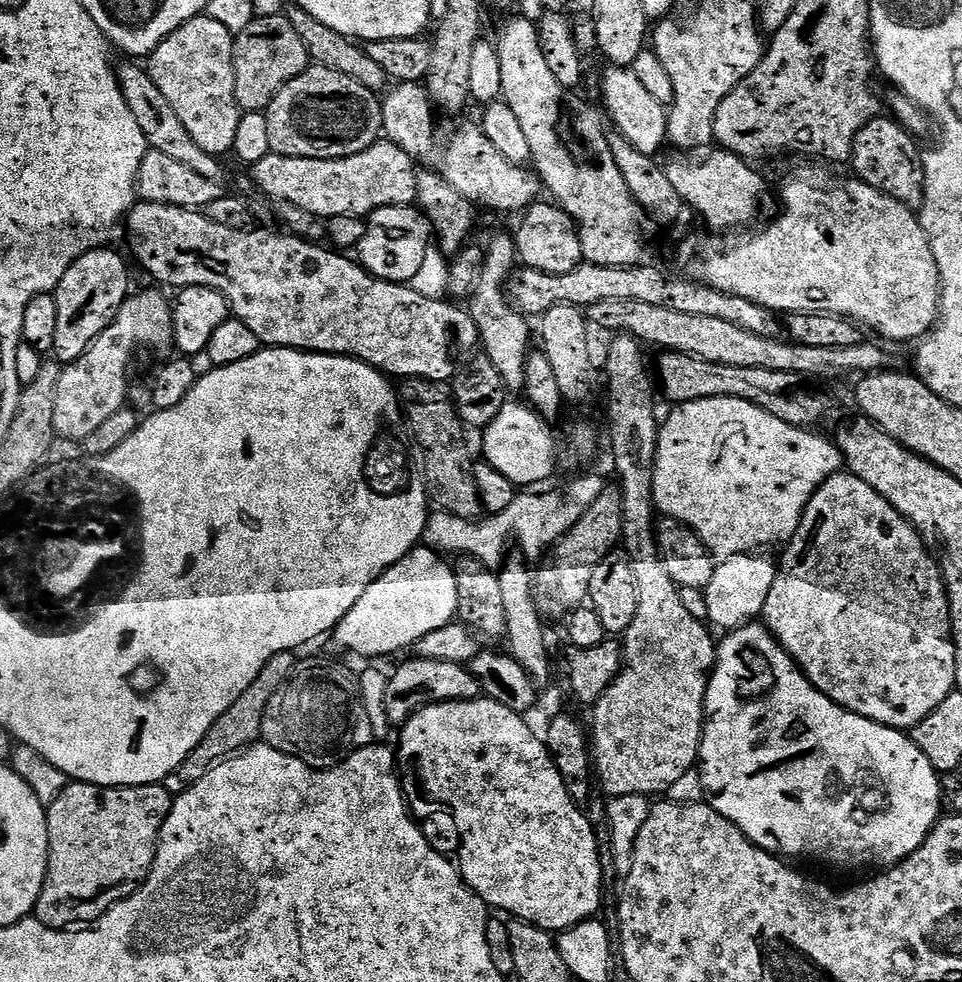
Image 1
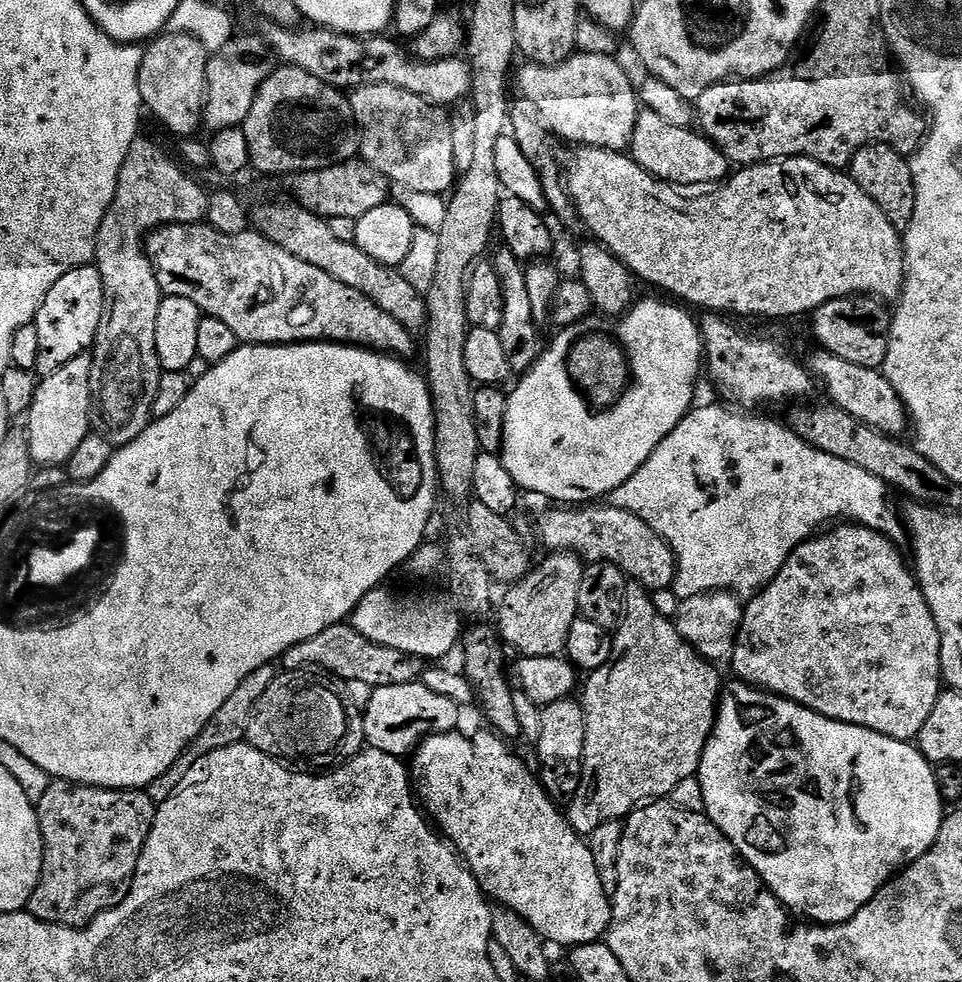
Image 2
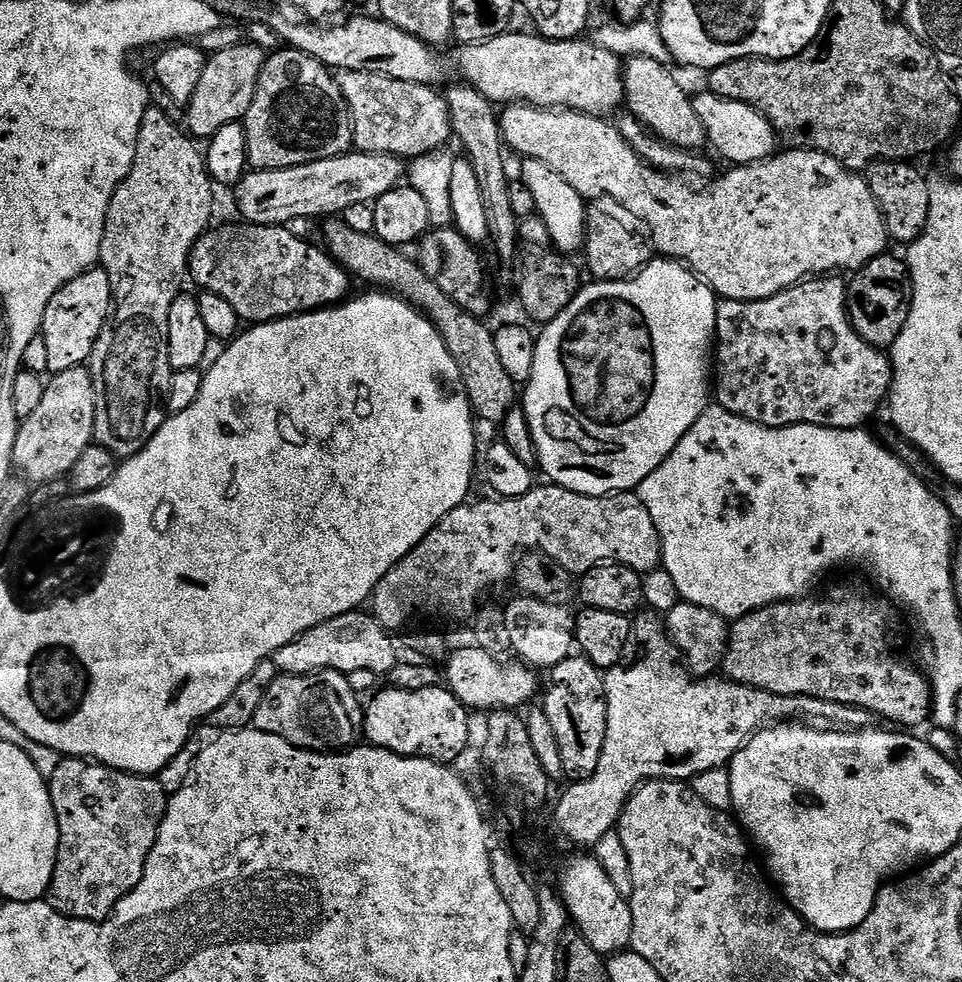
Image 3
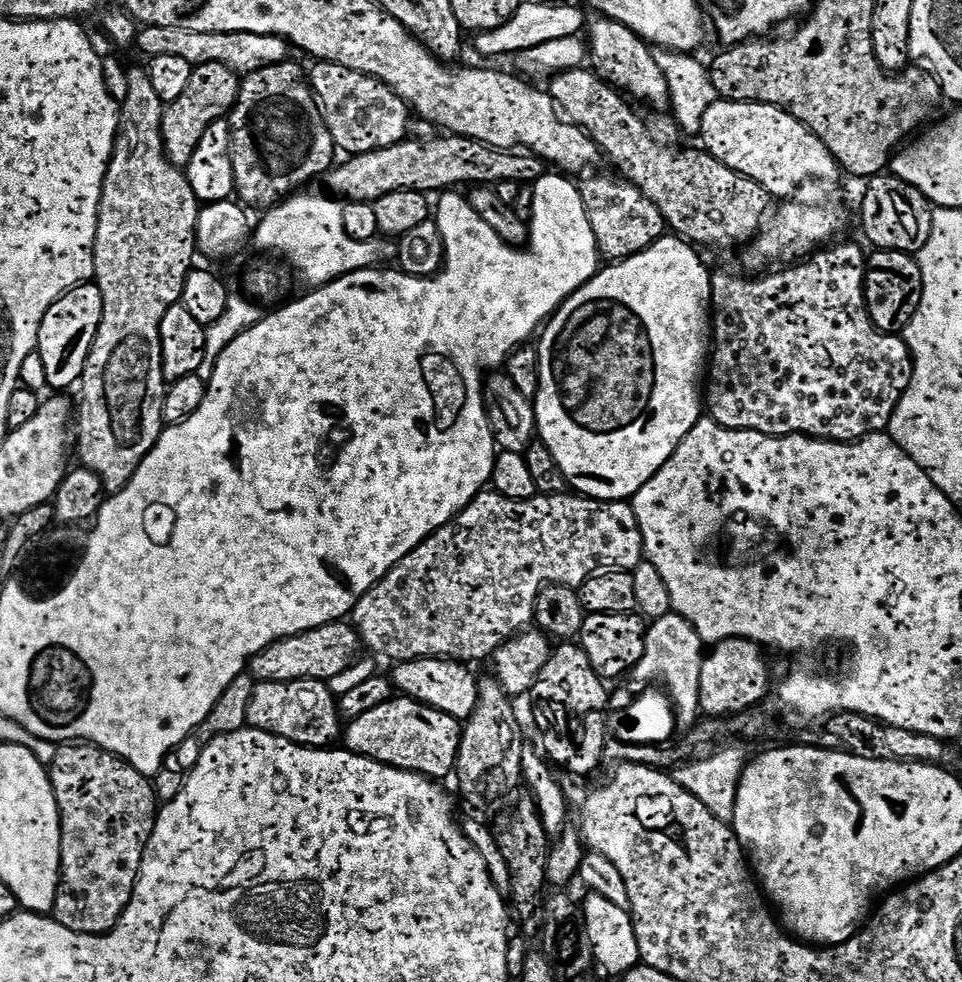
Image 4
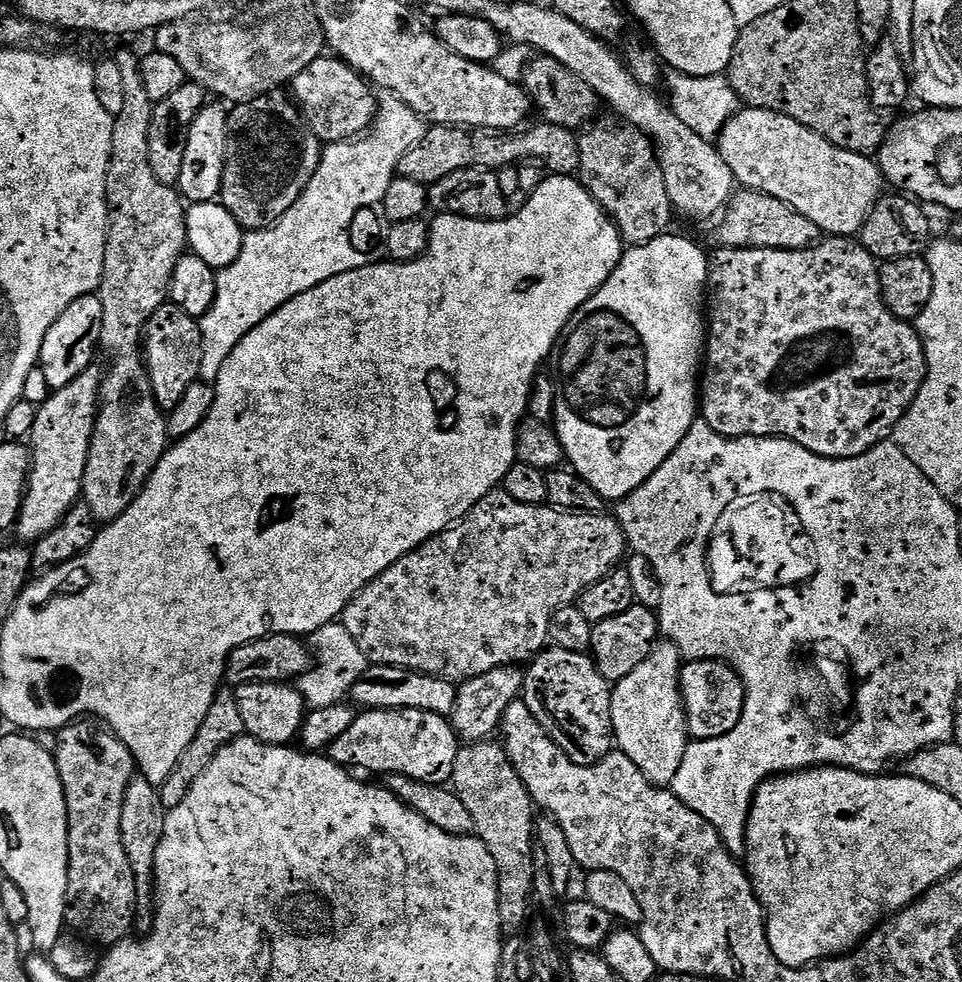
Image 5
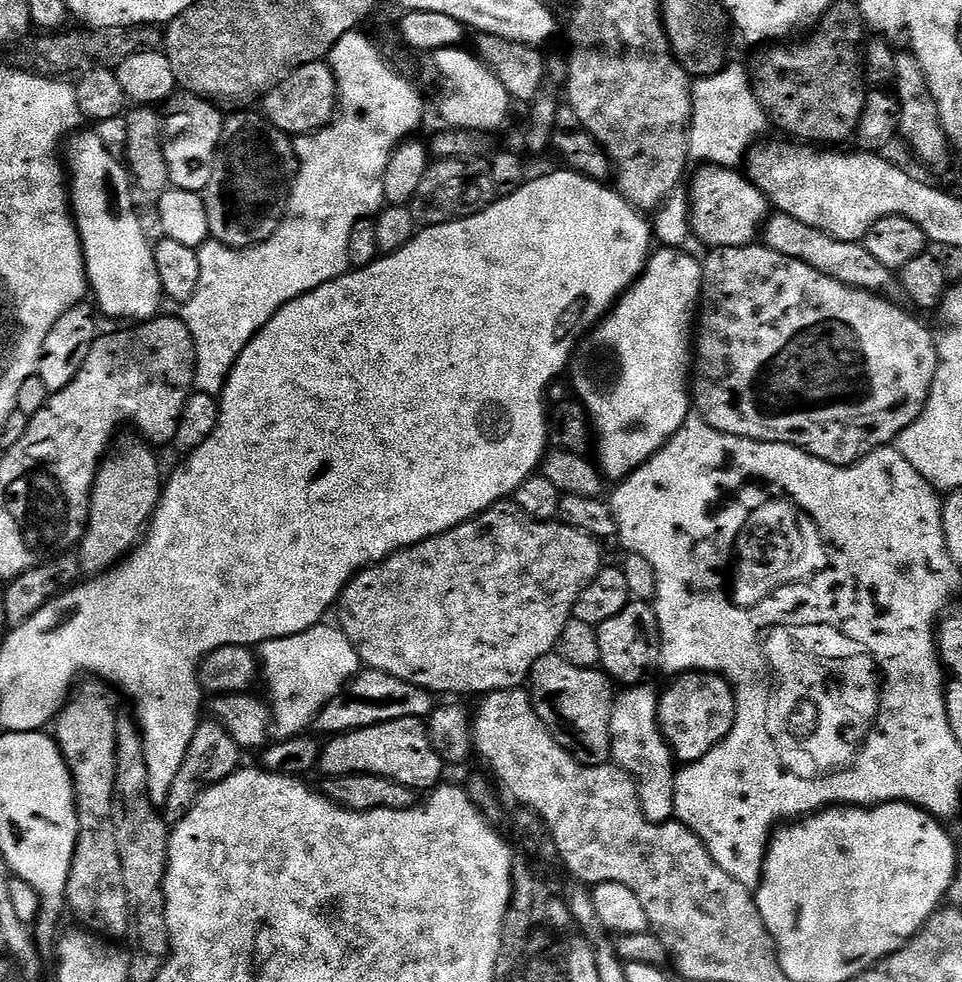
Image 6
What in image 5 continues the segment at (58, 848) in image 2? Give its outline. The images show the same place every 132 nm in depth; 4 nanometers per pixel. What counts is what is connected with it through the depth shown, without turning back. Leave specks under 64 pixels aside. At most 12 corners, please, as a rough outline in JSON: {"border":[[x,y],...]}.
{"border":[[95,719],[56,733],[68,811],[64,923],[111,946],[136,923],[122,846],[128,747]]}

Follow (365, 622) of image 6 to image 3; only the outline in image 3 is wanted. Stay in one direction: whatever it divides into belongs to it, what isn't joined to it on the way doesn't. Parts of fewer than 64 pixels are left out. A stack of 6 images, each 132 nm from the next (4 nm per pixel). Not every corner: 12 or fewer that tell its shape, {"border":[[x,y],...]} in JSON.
{"border":[[551,482],[465,502],[378,582],[371,615],[471,621],[521,550],[657,569],[639,495]]}

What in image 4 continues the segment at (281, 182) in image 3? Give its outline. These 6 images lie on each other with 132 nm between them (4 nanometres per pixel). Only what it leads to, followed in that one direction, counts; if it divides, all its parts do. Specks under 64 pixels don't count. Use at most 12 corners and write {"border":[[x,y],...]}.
{"border":[[436,134],[351,157],[333,195],[375,201],[459,184],[535,185],[527,150]]}

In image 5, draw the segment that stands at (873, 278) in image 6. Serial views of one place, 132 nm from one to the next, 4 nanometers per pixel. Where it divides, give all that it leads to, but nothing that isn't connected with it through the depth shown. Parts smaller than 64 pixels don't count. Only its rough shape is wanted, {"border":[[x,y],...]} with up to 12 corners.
{"border":[[740,190],[722,212],[722,248],[811,248],[806,214]]}

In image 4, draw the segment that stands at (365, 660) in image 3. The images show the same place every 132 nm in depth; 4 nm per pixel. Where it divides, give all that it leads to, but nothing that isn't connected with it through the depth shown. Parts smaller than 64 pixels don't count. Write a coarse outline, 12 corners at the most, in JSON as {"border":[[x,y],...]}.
{"border":[[348,622],[288,636],[250,662],[261,684],[331,682],[361,659]]}

